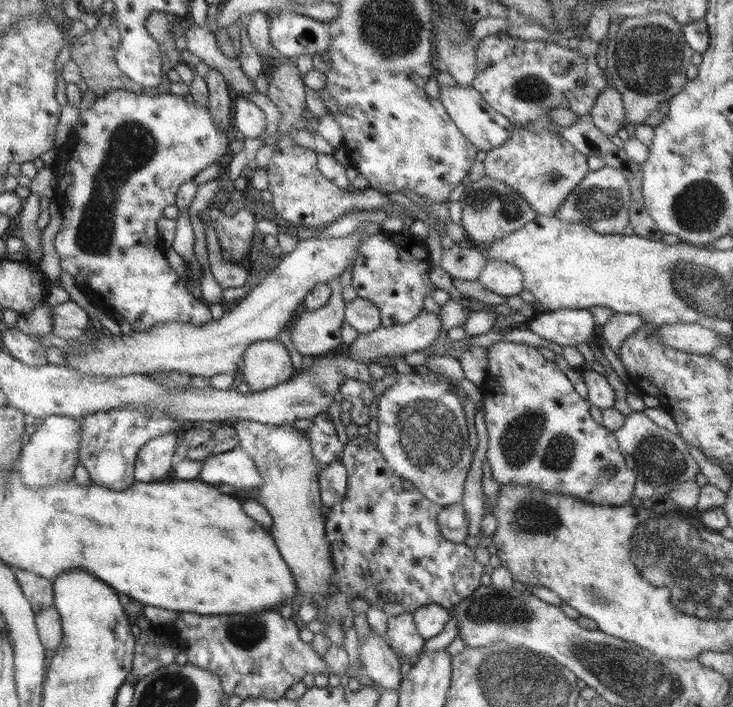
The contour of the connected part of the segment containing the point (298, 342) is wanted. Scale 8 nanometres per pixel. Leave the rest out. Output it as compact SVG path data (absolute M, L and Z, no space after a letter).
M339 278L329 282L332 294L322 308L300 311L292 321L291 338L298 353L305 356L326 354L342 344L341 328L345 321L343 288Z

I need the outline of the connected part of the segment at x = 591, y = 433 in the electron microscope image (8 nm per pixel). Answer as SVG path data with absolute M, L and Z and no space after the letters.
M500 341L488 349L486 380L481 385L483 409L489 434L488 464L500 485L520 485L544 492L581 498L598 506L626 505L636 488L636 473L628 468L612 430L594 422L590 402L578 395L572 382L555 364L528 344Z

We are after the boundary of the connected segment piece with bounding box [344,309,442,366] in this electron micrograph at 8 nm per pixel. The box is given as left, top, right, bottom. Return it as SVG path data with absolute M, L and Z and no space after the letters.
M425 309L412 322L391 327L379 326L377 330L367 334L358 334L358 338L349 345L344 352L352 361L370 365L376 363L376 359L390 355L406 355L409 353L424 351L428 349L441 333L440 315L429 313Z

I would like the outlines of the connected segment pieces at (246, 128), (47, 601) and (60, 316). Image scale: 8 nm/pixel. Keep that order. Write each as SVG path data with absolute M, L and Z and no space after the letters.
M234 95L232 127L236 127L246 139L258 139L266 130L266 115L254 101Z
M17 570L16 580L36 615L44 608L53 606L55 601L53 581L36 576L29 570Z
M67 301L49 308L52 333L66 340L81 340L91 325L90 317L74 301Z

